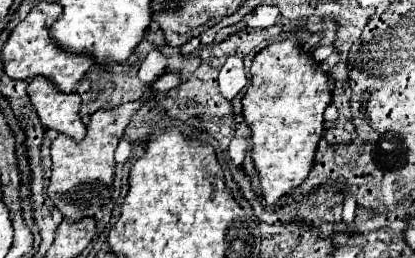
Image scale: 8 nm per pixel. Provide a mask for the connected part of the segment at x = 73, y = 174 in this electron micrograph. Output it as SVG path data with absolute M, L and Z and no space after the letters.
M137 99L123 103L113 109L101 109L91 115L87 125L87 135L83 141L73 141L67 135L59 135L51 143L51 179L47 195L53 205L63 213L65 221L75 223L83 217L93 217L109 199L113 189L113 169L115 169L115 147L123 137L123 131L131 117L141 109L147 99Z

